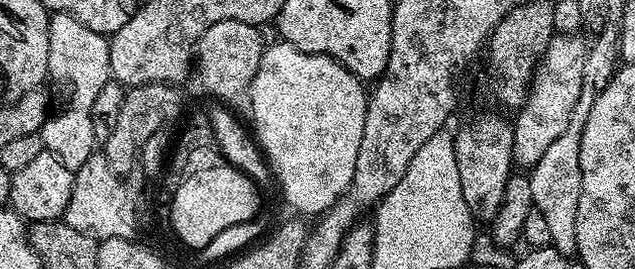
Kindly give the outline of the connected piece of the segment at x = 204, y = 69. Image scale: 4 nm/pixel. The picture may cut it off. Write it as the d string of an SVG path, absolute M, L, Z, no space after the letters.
M228 20L215 22L197 39L195 49L195 68L201 75L201 84L214 96L214 101L220 102L225 108L241 118L253 115L253 99L251 86L255 82L255 74L259 70L261 56L267 47L266 41L261 41L258 25Z

